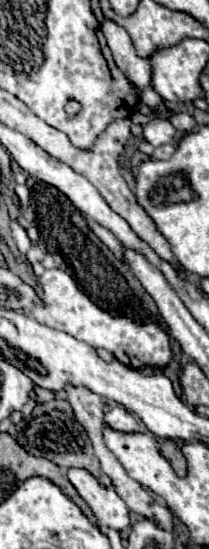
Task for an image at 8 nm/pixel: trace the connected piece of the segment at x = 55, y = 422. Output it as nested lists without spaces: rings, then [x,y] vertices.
[[[52,399],[48,403],[42,403],[36,407],[34,419],[30,417],[28,421],[24,421],[18,431],[16,431],[16,441],[32,455],[36,457],[46,457],[50,461],[54,461],[60,467],[78,467],[78,469],[86,469],[90,471],[102,485],[110,485],[110,479],[102,473],[98,459],[94,457],[92,449],[90,449],[90,439],[86,437],[86,431],[78,425],[78,421],[74,419],[74,411],[70,407],[70,403],[66,399]]]

